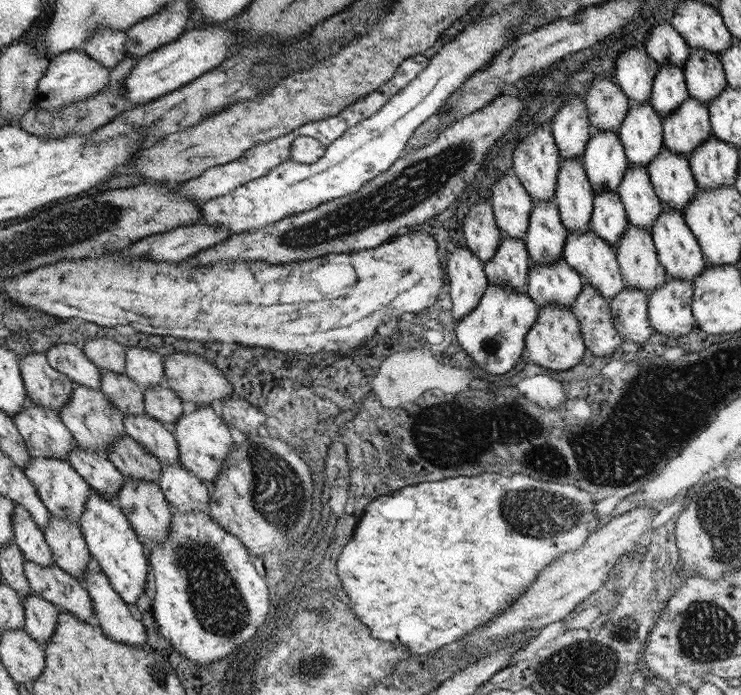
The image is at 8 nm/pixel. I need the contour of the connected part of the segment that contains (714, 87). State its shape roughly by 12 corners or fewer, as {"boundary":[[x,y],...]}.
{"boundary":[[691,48],[683,66],[691,100],[713,102],[725,90],[719,56]]}

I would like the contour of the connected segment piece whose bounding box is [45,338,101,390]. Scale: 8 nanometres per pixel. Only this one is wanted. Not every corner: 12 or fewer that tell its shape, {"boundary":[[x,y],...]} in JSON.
{"boundary":[[63,338],[45,352],[47,364],[73,384],[101,388],[99,368]]}

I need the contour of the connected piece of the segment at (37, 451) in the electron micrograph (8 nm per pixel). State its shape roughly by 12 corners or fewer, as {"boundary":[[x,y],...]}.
{"boundary":[[27,398],[13,424],[29,456],[61,458],[75,438],[55,410]]}

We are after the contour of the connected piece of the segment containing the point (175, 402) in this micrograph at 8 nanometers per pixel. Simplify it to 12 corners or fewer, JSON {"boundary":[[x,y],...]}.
{"boundary":[[167,384],[141,392],[145,414],[169,432],[183,416],[183,400]]}

